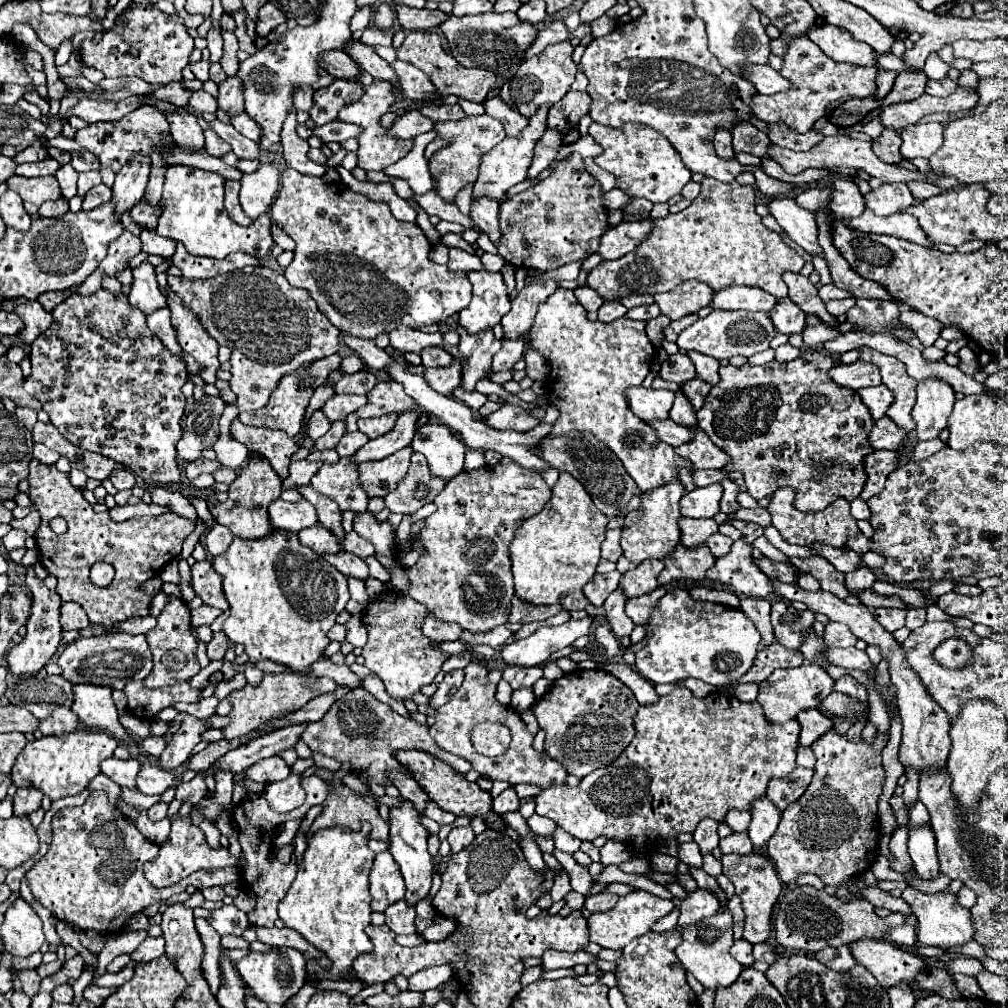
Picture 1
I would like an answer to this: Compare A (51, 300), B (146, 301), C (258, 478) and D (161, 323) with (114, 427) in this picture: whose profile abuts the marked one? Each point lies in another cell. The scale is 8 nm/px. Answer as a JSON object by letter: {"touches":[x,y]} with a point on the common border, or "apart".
{"A":{"touches":[61,302]},"B":{"touches":[135,306]},"C":"apart","D":{"touches":[160,339]}}

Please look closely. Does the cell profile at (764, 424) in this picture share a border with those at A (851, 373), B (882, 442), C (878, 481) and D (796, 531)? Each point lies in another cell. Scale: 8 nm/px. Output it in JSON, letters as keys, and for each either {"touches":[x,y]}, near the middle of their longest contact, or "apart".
{"A":{"touches":[836,382]},"B":{"touches":[868,436]},"C":{"touches":[866,457]},"D":{"touches":[808,511]}}

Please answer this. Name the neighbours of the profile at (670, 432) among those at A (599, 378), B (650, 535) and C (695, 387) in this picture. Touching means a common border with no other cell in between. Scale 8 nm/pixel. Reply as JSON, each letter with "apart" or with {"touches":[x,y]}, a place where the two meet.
{"A":{"touches":[658,438]},"B":"apart","C":"apart"}

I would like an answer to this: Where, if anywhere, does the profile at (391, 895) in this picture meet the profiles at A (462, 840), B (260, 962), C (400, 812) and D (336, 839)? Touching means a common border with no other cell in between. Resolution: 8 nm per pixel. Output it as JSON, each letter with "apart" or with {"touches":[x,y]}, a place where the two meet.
{"A":"apart","B":"apart","C":{"touches":[400,871]},"D":{"touches":[369,883]}}

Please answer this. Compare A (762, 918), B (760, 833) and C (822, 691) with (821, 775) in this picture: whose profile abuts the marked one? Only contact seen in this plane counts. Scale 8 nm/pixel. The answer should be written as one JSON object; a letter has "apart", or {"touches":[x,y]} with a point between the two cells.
{"A":{"touches":[774,866]},"B":{"touches":[774,831]},"C":"apart"}

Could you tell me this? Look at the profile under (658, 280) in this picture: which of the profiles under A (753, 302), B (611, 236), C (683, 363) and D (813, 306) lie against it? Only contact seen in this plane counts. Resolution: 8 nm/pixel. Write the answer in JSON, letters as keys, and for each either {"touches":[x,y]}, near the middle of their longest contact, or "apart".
{"A":{"touches":[748,286]},"B":{"touches":[631,250]},"C":"apart","D":{"touches":[784,281]}}

